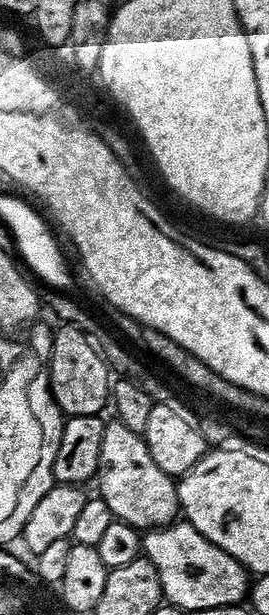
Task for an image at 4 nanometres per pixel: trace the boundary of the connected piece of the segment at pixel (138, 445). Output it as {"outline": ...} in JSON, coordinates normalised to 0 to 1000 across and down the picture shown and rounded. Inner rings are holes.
{"outline":[[[435,685],[401,686],[383,696],[364,785],[364,810],[383,811],[416,839],[457,850],[520,860],[572,860],[654,849],[669,836],[654,780],[584,763],[528,707],[494,704],[494,698],[465,698],[465,691]]]}

